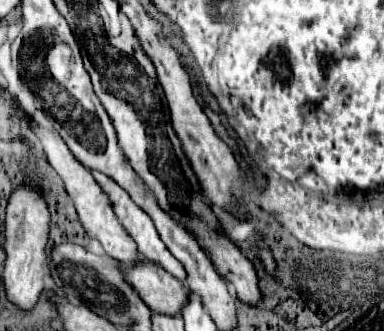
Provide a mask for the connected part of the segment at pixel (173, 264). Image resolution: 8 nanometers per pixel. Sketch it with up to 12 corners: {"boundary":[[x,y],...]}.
{"boundary":[[100,171],[116,217],[146,259],[184,281],[182,263],[160,241],[152,219]]}

